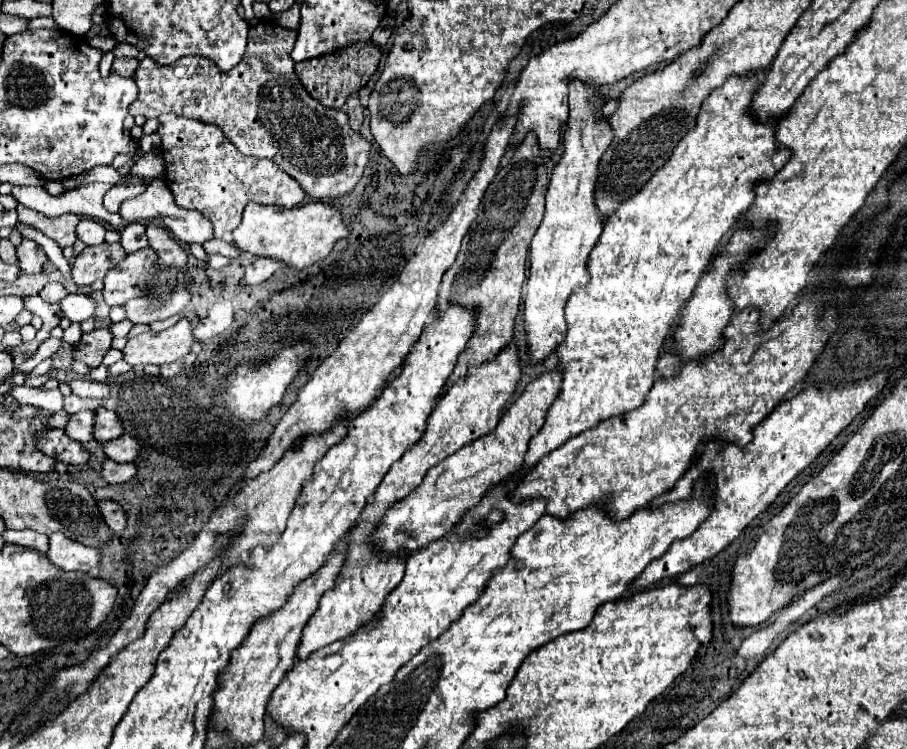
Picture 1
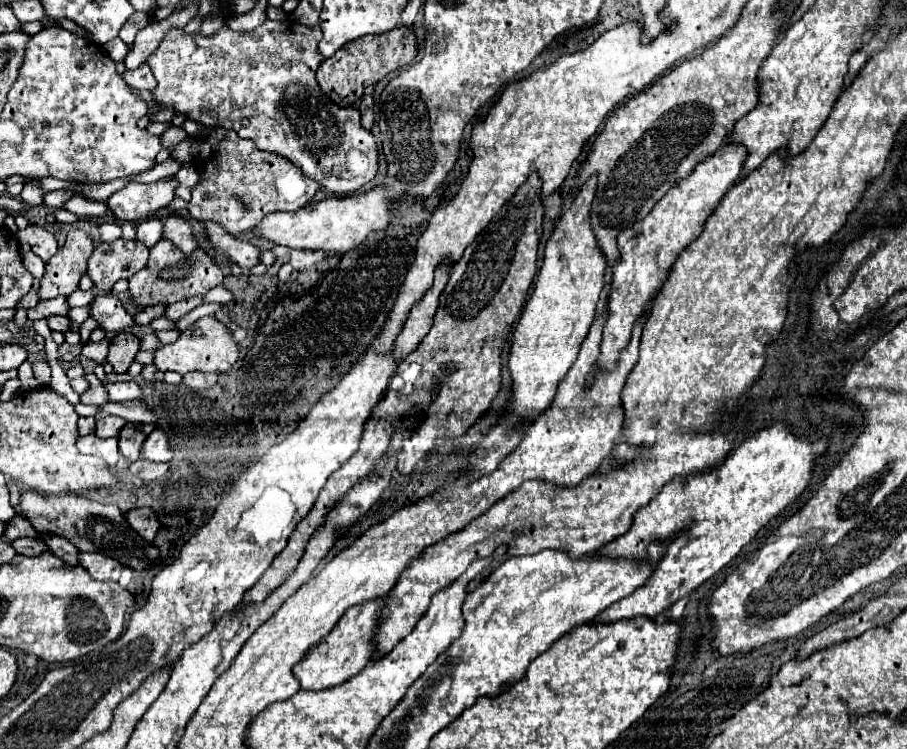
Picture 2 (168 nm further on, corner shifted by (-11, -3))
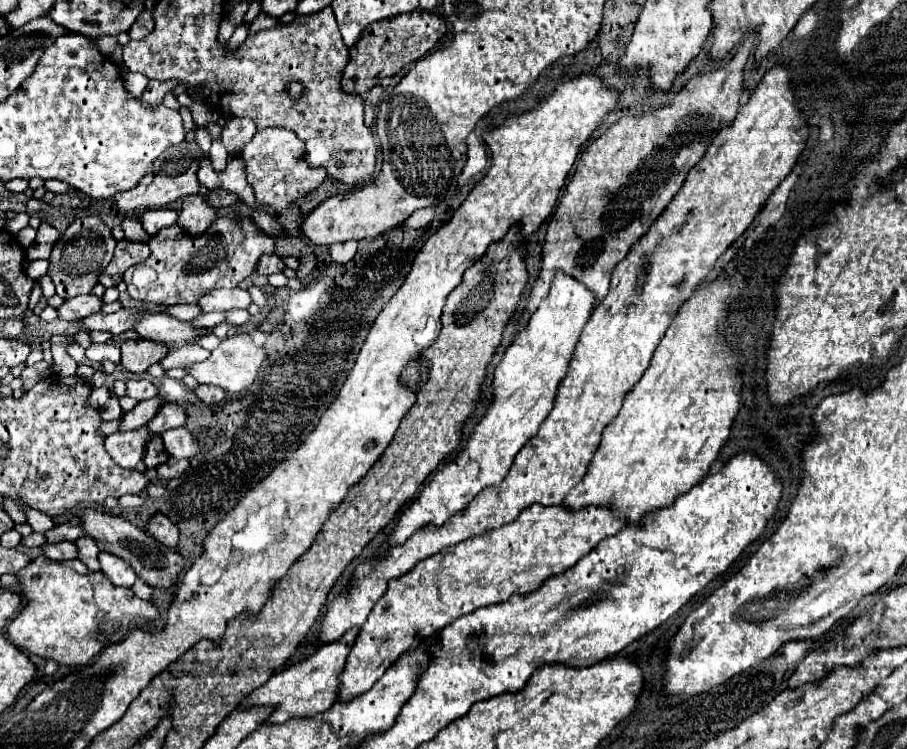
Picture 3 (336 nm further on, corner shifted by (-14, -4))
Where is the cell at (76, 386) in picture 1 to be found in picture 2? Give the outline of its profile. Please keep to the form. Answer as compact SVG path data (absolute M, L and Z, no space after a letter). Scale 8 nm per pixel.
M135 381L111 383L111 385L107 385L107 391L109 391L109 399L111 399L111 401L117 401L117 403L133 401L133 399L139 399L139 397L143 395L141 387L139 387Z

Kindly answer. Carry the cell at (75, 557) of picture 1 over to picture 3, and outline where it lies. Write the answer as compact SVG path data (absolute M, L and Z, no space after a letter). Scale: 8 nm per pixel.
M100 552L98 556L100 566L102 566L102 574L114 584L114 586L132 586L136 580L134 570L130 568L130 564L126 564L122 558L108 554L108 552Z

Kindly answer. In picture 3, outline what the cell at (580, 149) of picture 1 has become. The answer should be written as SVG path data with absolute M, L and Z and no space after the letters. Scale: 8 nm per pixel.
M558 272L554 276L548 296L540 302L538 310L530 316L526 328L518 332L514 342L508 346L504 358L496 366L492 382L494 402L470 434L466 448L442 470L438 470L432 482L404 510L386 546L404 544L412 536L412 532L426 524L442 526L452 514L466 508L466 504L470 504L470 500L482 488L496 486L504 480L514 462L514 456L520 452L526 440L538 434L540 424L550 414L558 384L570 370L578 338L594 310L594 304L594 292L584 282L566 276L564 272Z

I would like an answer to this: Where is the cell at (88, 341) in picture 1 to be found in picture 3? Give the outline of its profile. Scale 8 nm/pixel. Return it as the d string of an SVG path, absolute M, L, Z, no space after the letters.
M126 340L120 346L122 350L122 360L120 364L134 374L142 374L146 372L146 368L154 362L158 362L160 358L166 356L166 346L164 344L154 344L150 340Z

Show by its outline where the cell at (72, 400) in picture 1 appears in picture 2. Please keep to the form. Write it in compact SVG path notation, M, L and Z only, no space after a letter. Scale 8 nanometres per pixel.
M141 399L127 401L127 403L107 403L101 407L101 413L97 415L97 419L105 415L123 417L129 423L155 423L157 421L153 411Z

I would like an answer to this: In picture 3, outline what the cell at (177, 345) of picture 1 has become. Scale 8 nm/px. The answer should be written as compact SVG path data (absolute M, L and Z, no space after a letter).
M234 334L234 336L222 338L220 346L214 348L204 362L184 366L184 370L186 370L186 374L194 376L200 384L214 384L214 386L224 388L228 394L238 394L256 380L258 368L264 358L266 358L264 348L258 348L252 342L250 334Z

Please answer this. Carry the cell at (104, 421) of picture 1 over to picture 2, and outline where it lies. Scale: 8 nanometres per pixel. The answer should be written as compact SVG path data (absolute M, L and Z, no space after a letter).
M127 423L119 433L119 449L129 461L137 461L141 455L141 447L147 435L153 431L153 425L135 425Z

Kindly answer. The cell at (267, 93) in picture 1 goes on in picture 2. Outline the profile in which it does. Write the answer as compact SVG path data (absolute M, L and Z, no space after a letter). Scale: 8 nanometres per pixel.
M267 19L263 23L263 41L257 39L257 29L251 33L223 29L219 35L185 33L183 29L167 31L159 47L145 61L157 79L157 89L153 91L155 99L163 107L175 105L177 113L185 113L193 121L233 129L239 137L253 139L257 147L287 157L325 191L335 195L359 191L359 187L367 185L377 173L377 143L371 131L361 127L359 111L355 107L335 107L321 93L315 79L315 71L323 61L323 55L319 55L317 49L321 39L319 25L309 27L299 21Z

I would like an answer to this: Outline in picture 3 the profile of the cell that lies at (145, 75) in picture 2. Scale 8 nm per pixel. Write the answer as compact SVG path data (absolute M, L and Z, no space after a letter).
M150 80L148 86L146 86L146 90L144 90L144 94L142 94L142 98L144 98L148 104L158 106L158 104L162 104L166 92L170 92L174 86L176 86L176 84L166 84L166 82L160 82L160 80Z

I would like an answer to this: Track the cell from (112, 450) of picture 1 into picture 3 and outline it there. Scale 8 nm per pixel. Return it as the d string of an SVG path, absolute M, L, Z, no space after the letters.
M172 428L172 430L166 430L162 434L162 442L164 442L164 448L166 452L172 456L172 458L192 458L196 452L198 452L198 444L194 440L194 436L184 428Z

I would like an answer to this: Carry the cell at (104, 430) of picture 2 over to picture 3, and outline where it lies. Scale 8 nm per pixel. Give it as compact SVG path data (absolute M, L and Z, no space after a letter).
M150 398L150 400L142 400L138 402L130 412L124 412L122 418L120 418L120 426L118 430L120 432L126 432L126 430L132 430L132 428L140 428L144 426L154 414L156 410L162 406L162 398Z

